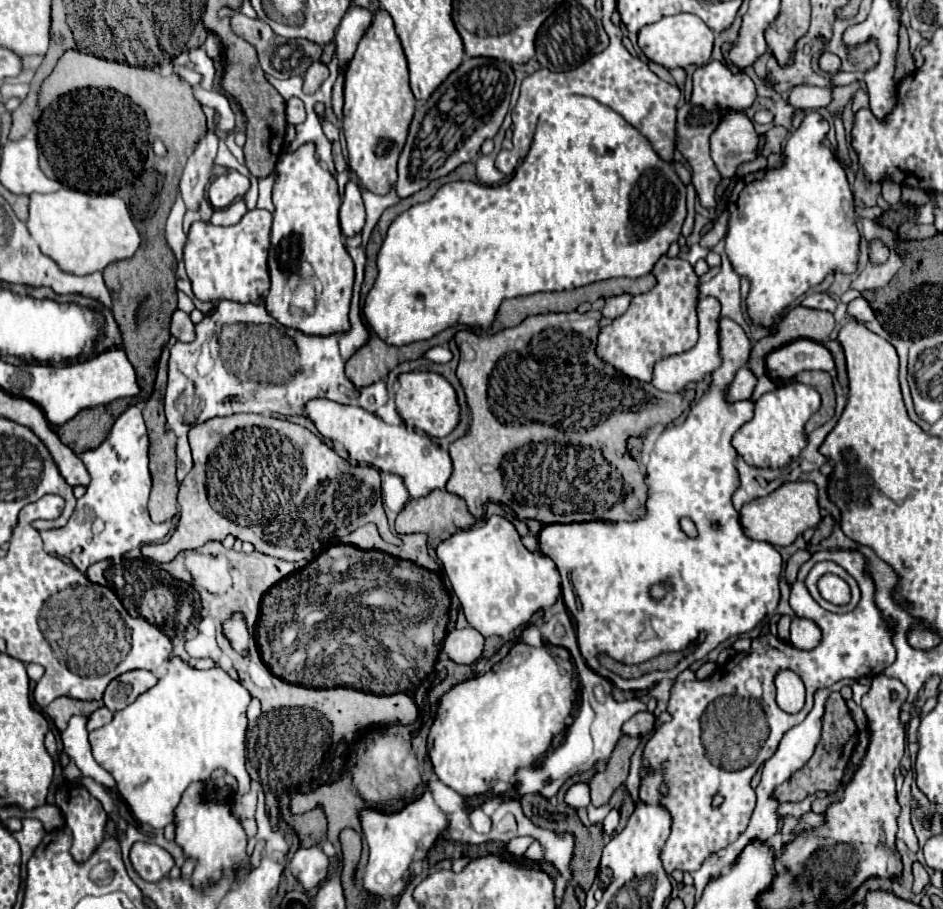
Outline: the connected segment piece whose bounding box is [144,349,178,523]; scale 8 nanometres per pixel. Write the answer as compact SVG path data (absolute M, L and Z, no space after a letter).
M164 349L160 363L158 363L158 377L156 377L154 393L144 405L144 421L146 421L148 437L150 437L150 475L152 475L152 493L150 493L150 501L148 501L148 513L154 523L170 521L178 513L178 503L176 503L178 481L176 481L176 453L174 453L176 435L172 433L172 429L168 427L166 417L164 417L166 375L168 375L168 349Z

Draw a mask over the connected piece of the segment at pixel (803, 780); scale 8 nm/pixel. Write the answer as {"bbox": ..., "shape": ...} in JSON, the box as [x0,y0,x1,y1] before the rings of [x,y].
{"bbox":[774,693,858,803],"shape":[[[830,693],[826,699],[826,711],[822,717],[822,739],[818,743],[818,749],[814,751],[814,757],[802,769],[798,769],[798,773],[794,773],[788,781],[778,785],[778,789],[774,791],[774,797],[780,803],[784,803],[784,801],[802,801],[806,795],[812,795],[818,791],[826,791],[826,793],[836,791],[840,787],[846,763],[850,761],[856,743],[858,743],[858,733],[850,717],[850,711],[846,707],[846,701],[842,699],[840,693]]]}

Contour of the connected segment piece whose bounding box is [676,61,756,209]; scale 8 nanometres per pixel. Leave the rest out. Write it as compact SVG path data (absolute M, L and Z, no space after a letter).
M710 61L708 65L702 65L694 73L694 91L696 93L696 105L686 103L684 107L678 109L678 121L676 121L676 149L684 155L684 159L690 163L692 169L692 185L696 189L696 195L700 197L702 207L712 209L716 207L715 191L716 185L720 183L720 173L710 157L708 149L708 139L712 131L718 127L722 115L726 111L736 111L736 113L746 113L754 99L754 83L746 73L732 73L728 65Z

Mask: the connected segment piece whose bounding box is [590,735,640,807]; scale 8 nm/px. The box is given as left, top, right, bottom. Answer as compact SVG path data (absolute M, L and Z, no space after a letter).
M622 735L618 745L614 747L612 757L608 759L606 771L596 773L590 781L590 795L592 795L592 805L600 807L606 805L612 797L612 793L626 781L628 777L628 765L630 765L630 757L638 747L638 739L634 737L626 737Z

